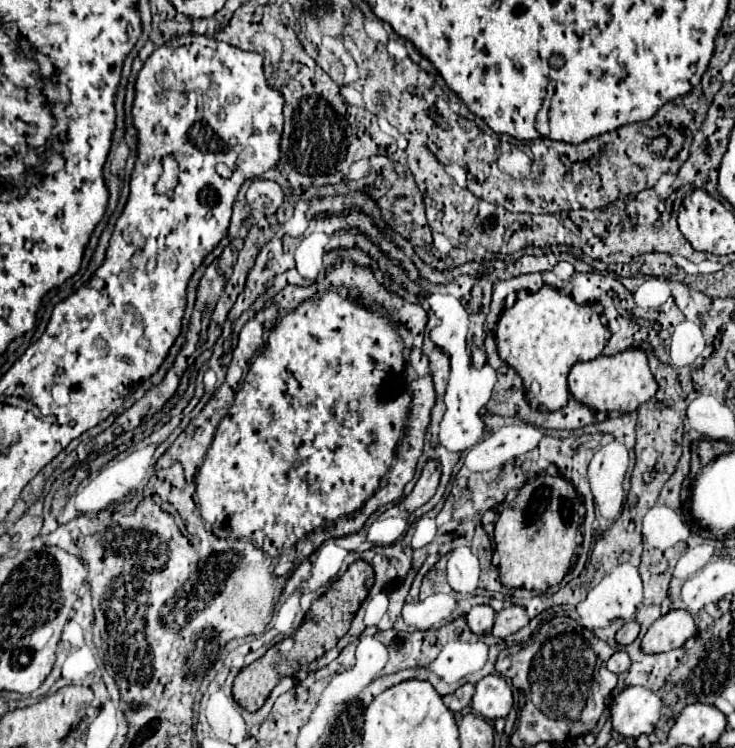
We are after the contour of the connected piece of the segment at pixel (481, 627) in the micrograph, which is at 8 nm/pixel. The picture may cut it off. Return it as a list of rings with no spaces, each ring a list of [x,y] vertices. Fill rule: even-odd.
[[[475,605],[469,613],[467,613],[467,625],[471,627],[471,631],[475,635],[485,635],[491,633],[495,623],[495,611],[489,605]]]

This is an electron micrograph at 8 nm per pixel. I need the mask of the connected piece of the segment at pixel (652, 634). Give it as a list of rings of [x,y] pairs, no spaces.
[[[675,609],[675,611],[669,611],[667,615],[661,615],[649,627],[649,631],[641,641],[641,649],[645,653],[671,651],[671,649],[683,647],[685,641],[695,633],[697,633],[697,627],[695,627],[693,615],[683,609]]]

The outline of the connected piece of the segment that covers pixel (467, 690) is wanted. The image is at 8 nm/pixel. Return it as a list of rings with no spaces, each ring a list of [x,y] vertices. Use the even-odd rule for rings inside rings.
[[[465,683],[465,685],[461,685],[455,693],[445,695],[443,701],[445,701],[445,705],[447,705],[453,713],[455,713],[455,711],[463,711],[465,707],[471,705],[473,693],[475,693],[475,687],[473,687],[471,683]]]

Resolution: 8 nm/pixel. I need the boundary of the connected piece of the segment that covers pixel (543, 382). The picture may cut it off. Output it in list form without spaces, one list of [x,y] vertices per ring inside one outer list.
[[[545,285],[537,293],[519,299],[501,315],[495,341],[499,357],[507,365],[515,367],[525,389],[529,389],[533,381],[541,385],[541,393],[535,397],[537,403],[549,411],[557,411],[569,401],[567,375],[571,367],[577,361],[591,361],[599,357],[609,341],[609,329],[589,305],[577,305],[569,295]]]

